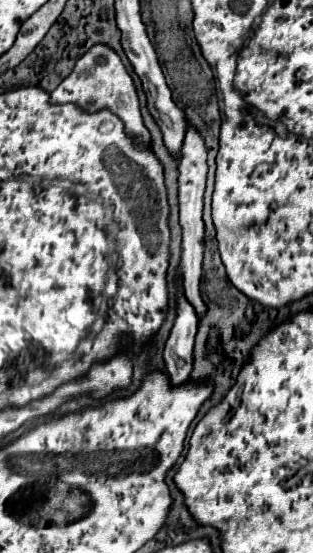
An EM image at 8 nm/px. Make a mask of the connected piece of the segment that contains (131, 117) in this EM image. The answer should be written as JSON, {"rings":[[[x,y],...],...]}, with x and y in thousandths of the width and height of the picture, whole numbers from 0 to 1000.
{"rings":[[[304,80],[246,108],[233,130],[163,166],[163,181],[169,188],[240,184],[240,188],[259,188],[259,195],[284,195],[284,199],[355,195],[361,206],[387,210],[419,246],[450,246],[450,253],[476,253],[476,235],[457,228],[457,217],[450,217],[444,181],[438,181],[425,145],[399,127],[387,105],[335,80]]]}

